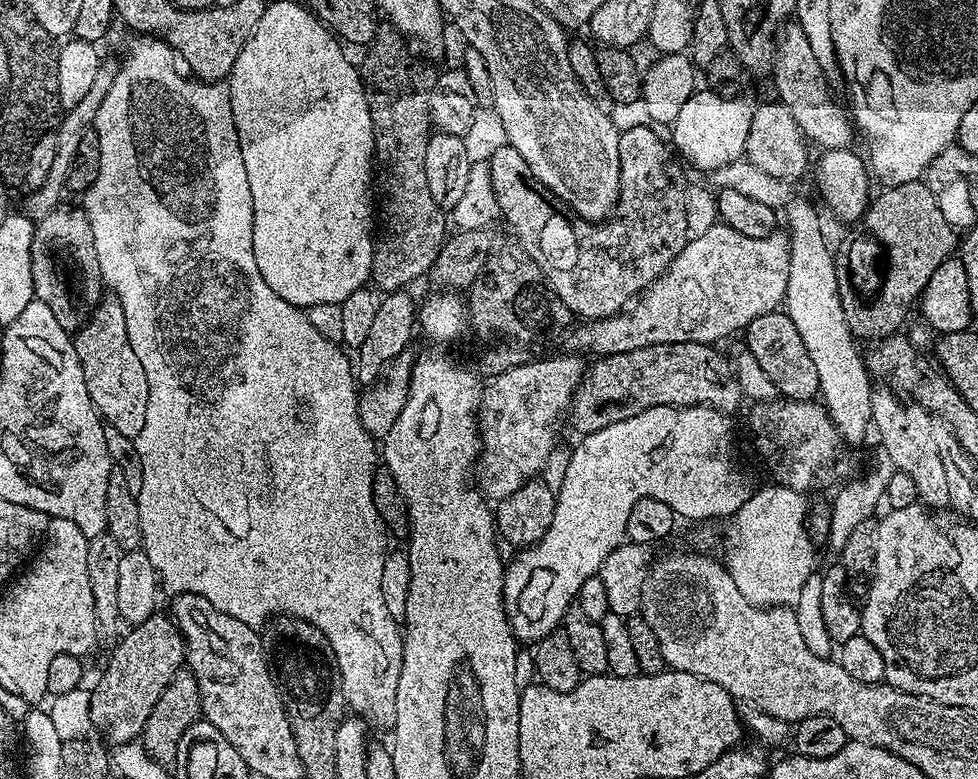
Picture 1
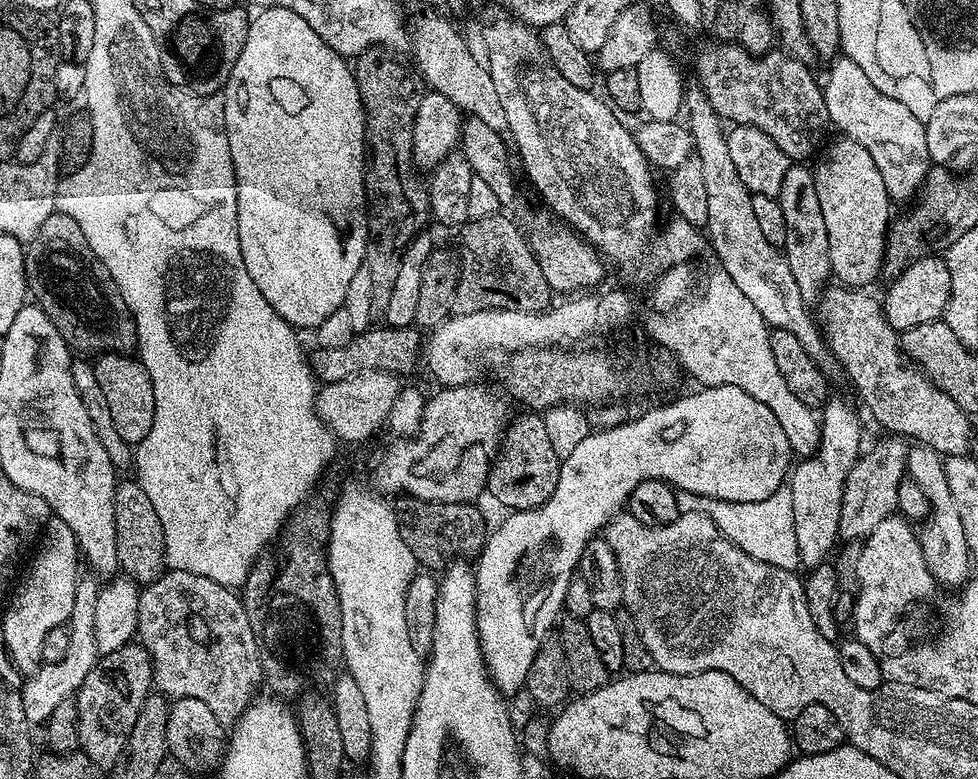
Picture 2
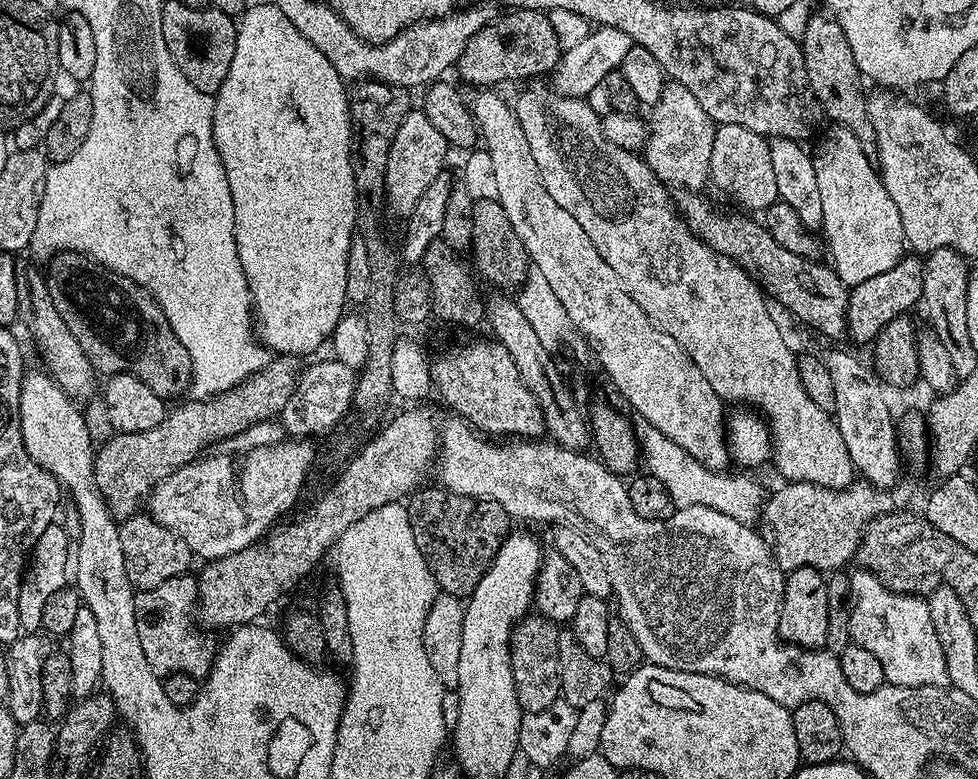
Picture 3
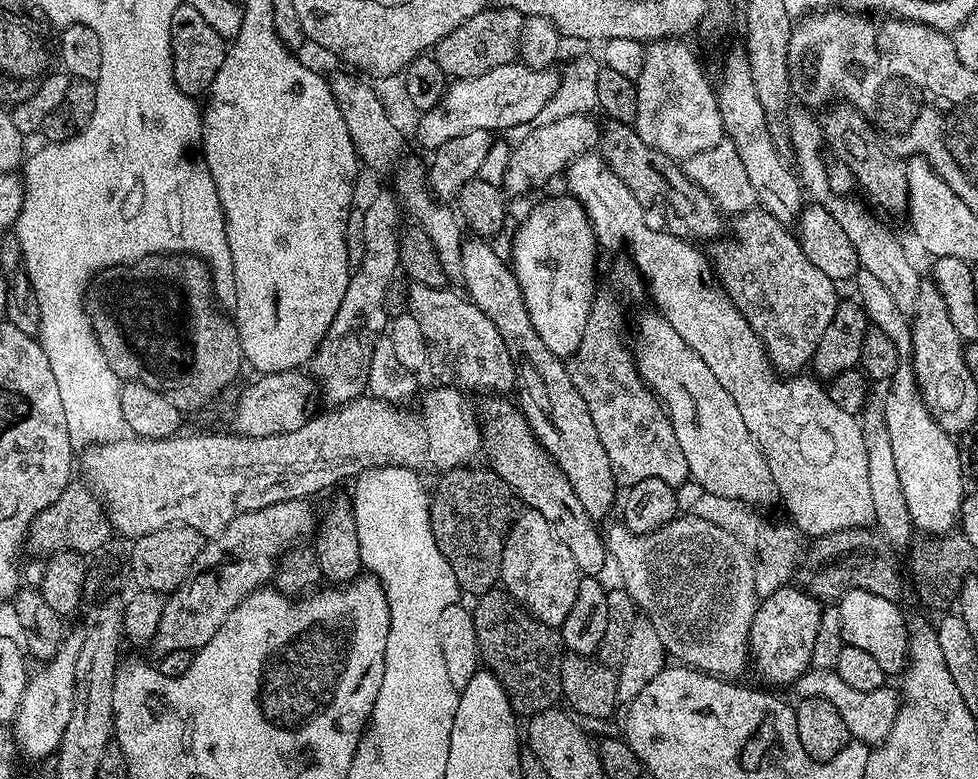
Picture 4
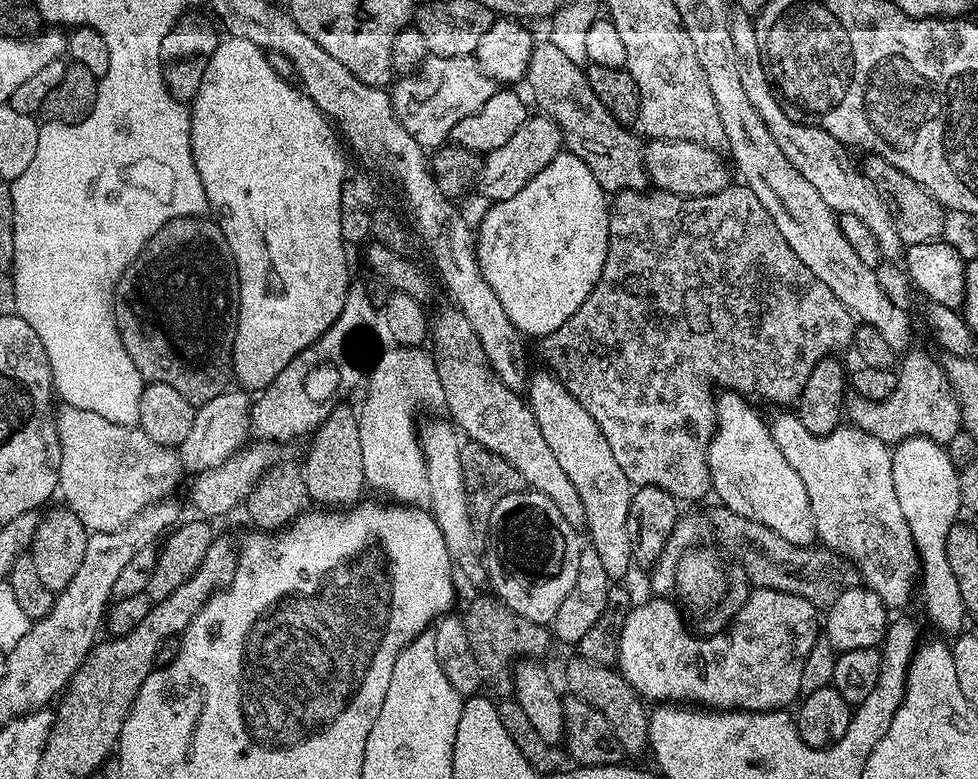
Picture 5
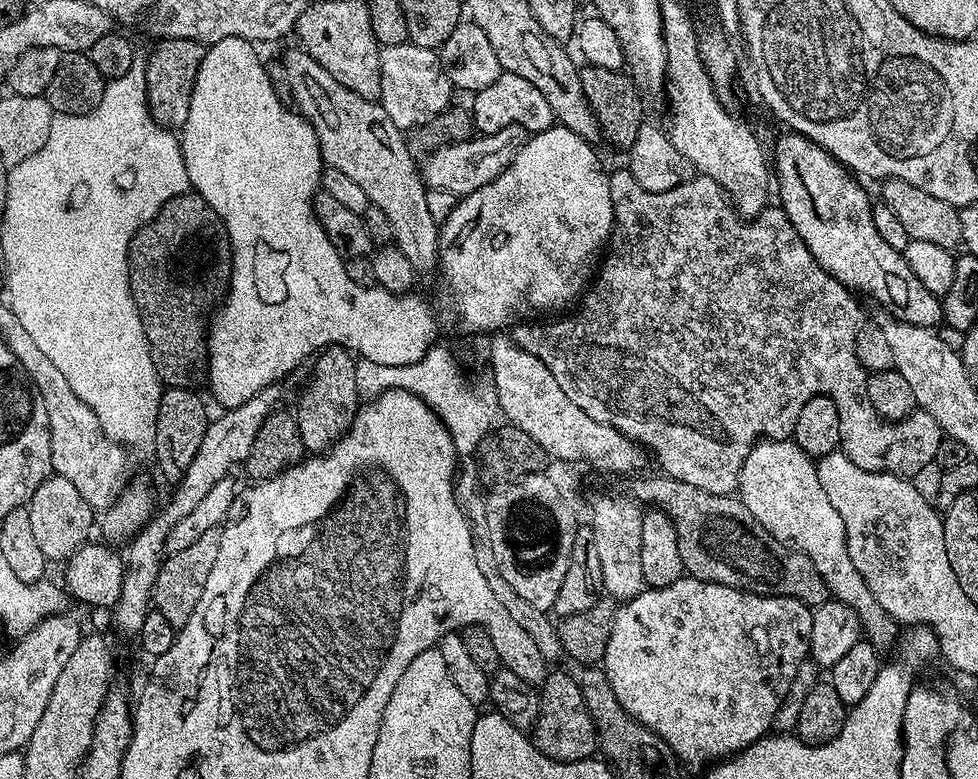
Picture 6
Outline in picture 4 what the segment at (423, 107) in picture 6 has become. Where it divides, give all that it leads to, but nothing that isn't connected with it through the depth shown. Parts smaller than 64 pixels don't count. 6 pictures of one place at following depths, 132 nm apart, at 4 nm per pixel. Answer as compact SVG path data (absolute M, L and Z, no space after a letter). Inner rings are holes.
M513 62L494 66L494 70L486 70L486 74L478 74L474 78L452 80L445 87L438 106L419 117L416 136L422 147L434 150L442 146L442 142L450 142L450 138L458 138L458 134L466 134L470 130L492 132L496 128L531 125L538 110L552 100L561 77L561 73L552 68L530 68L523 62Z

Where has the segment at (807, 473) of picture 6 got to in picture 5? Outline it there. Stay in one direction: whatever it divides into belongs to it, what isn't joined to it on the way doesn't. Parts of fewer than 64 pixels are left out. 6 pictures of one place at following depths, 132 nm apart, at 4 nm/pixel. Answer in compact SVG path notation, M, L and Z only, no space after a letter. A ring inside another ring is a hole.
M724 390L715 397L716 430L708 443L708 473L712 479L712 492L719 503L730 509L734 514L745 520L755 520L756 523L774 530L786 542L806 548L817 543L816 527L810 510L810 498L806 494L806 486L802 486L802 478L798 478L798 470L786 462L786 454L774 442L771 427L763 420L739 392Z

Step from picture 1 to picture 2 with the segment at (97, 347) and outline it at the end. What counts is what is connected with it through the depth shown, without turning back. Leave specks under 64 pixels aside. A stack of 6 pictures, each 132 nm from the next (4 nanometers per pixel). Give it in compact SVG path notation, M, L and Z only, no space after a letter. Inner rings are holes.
M106 352L97 355L94 367L98 386L103 391L103 397L107 399L111 420L114 421L119 437L130 445L140 444L142 438L146 438L156 426L156 382L142 367L139 358L132 354Z

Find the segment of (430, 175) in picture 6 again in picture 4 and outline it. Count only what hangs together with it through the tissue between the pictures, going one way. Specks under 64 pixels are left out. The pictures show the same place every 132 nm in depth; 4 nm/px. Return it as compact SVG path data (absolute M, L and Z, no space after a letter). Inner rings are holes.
M584 113L558 118L555 122L536 124L520 140L511 147L503 189L507 195L522 194L532 186L538 186L550 181L554 176L560 175L567 169L576 157L593 151L598 145L601 125L593 119L594 116Z

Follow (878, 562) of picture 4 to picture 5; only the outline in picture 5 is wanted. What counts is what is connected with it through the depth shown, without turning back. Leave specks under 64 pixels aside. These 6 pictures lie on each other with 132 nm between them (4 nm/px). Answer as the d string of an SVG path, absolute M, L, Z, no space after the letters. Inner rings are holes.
M716 506L712 512L712 528L724 548L740 555L739 567L742 569L753 589L769 588L786 594L794 594L798 598L806 598L818 610L831 608L846 590L857 587L861 583L860 571L854 567L846 556L823 546L800 548L796 544L786 542L774 530L745 520L730 509Z

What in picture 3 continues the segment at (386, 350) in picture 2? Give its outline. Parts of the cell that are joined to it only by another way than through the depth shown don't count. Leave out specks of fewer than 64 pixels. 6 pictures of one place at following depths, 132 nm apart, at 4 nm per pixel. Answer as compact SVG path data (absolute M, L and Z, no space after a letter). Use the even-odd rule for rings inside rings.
M279 354L271 357L267 368L261 372L254 373L250 378L246 378L240 383L240 387L231 388L225 392L220 392L217 396L207 398L189 399L189 404L184 404L174 412L169 411L165 415L164 421L158 426L153 426L150 430L141 432L116 432L105 442L99 445L95 453L92 465L94 466L94 478L96 479L96 489L102 494L106 506L110 510L112 519L119 522L137 515L136 508L145 503L147 496L152 489L165 480L169 474L177 468L191 464L201 455L203 448L208 448L211 444L216 444L219 440L231 441L240 436L246 429L255 424L261 424L263 420L273 421L284 411L286 402L290 402L290 394L294 394L294 386L300 379L302 364L295 356L282 356Z

